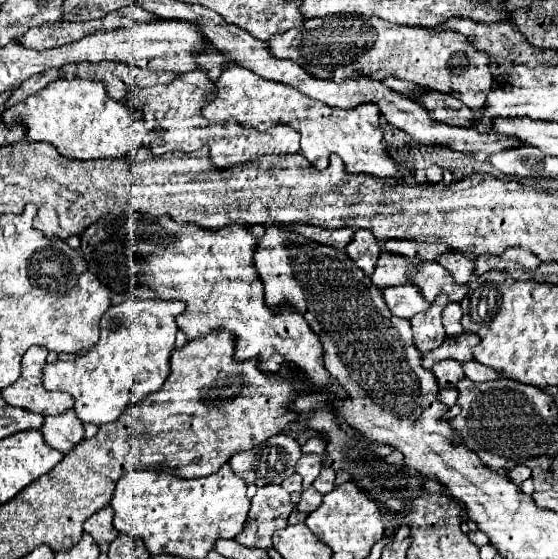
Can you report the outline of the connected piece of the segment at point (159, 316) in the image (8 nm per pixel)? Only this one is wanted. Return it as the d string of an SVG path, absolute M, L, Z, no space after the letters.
M125 299L119 305L107 309L101 319L101 339L99 343L89 349L87 355L81 355L73 361L55 361L43 369L43 387L47 391L67 391L75 399L75 413L83 423L103 425L115 421L129 403L137 403L145 399L149 393L161 389L165 379L169 377L169 355L175 347L175 333L177 323L175 317L185 311L181 301L161 301L161 299Z

